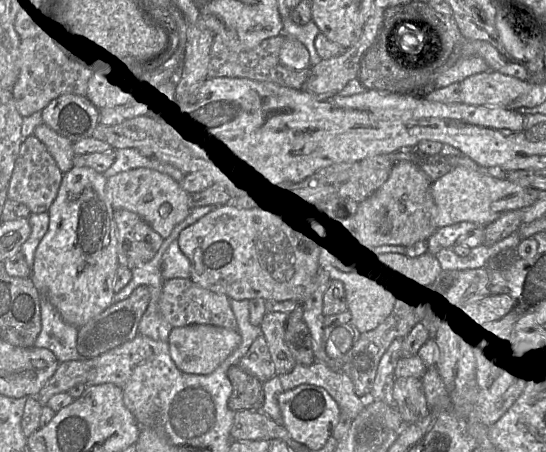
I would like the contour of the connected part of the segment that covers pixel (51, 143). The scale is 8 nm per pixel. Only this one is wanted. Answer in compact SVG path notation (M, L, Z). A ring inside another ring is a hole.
M44 123L35 128L33 135L46 146L62 173L65 174L74 167L73 142Z

